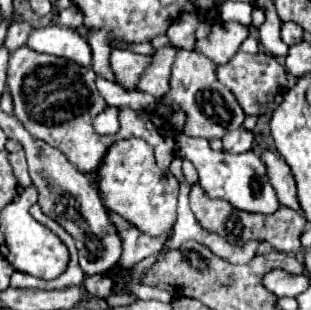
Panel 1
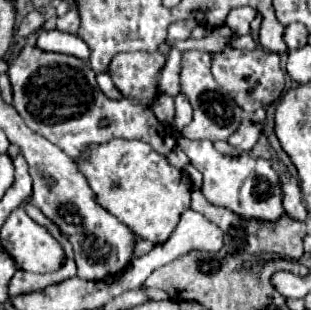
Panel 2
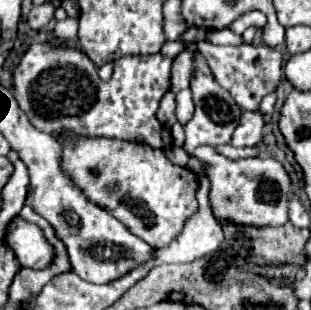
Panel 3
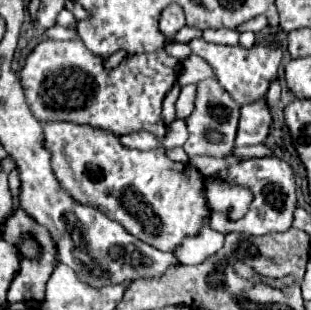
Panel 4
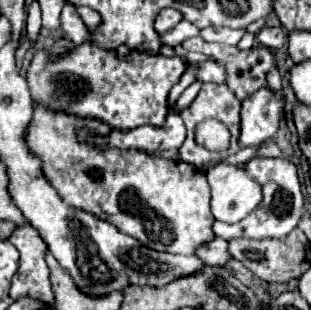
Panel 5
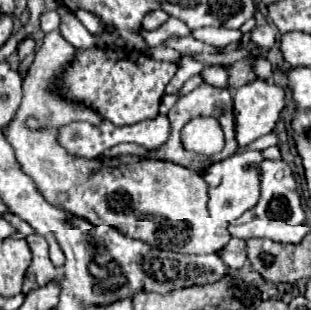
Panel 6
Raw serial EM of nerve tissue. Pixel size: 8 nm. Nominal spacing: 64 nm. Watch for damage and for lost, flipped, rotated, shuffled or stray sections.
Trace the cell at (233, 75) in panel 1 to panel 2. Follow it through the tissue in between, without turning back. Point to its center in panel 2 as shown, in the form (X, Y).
(254, 78)

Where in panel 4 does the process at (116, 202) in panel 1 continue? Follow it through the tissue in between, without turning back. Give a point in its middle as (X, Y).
(157, 200)

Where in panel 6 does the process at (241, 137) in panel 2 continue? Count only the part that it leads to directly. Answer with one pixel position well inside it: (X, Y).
(256, 108)

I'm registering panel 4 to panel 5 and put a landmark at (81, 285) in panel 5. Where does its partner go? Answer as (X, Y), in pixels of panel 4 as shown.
(81, 285)

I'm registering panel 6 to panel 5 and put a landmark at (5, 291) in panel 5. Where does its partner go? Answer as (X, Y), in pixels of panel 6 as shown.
(14, 291)

